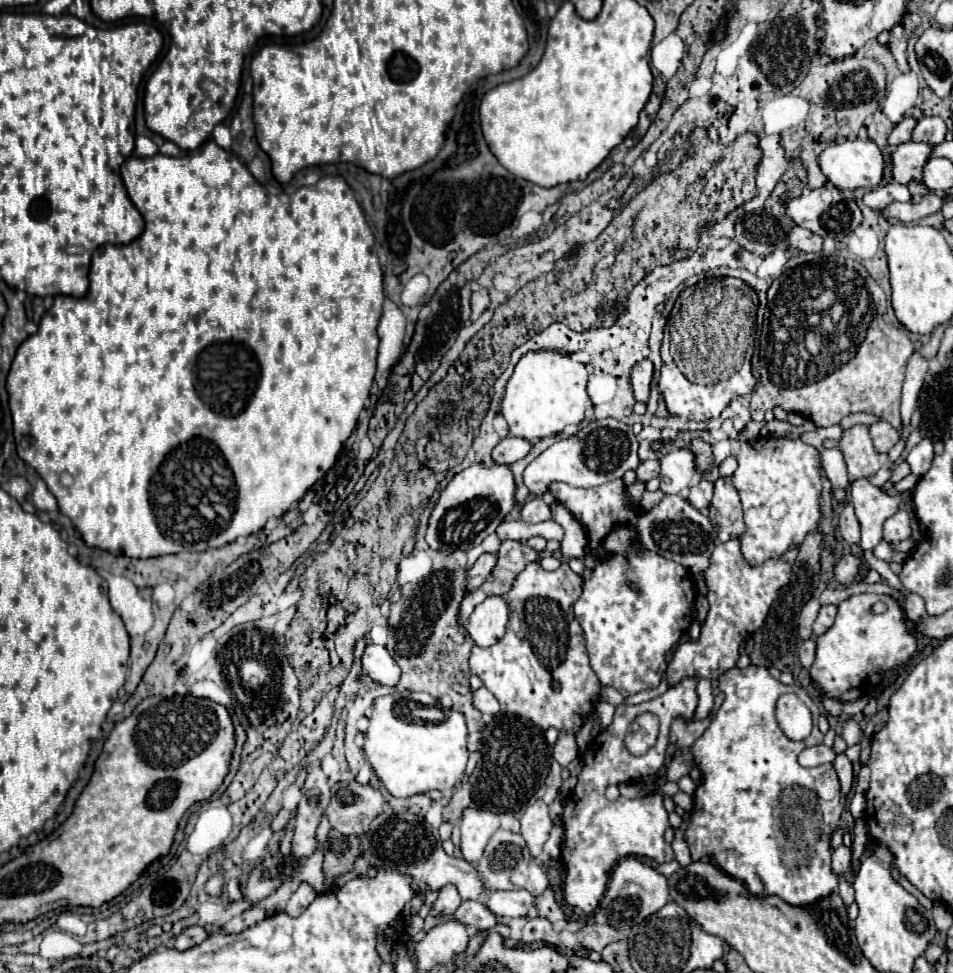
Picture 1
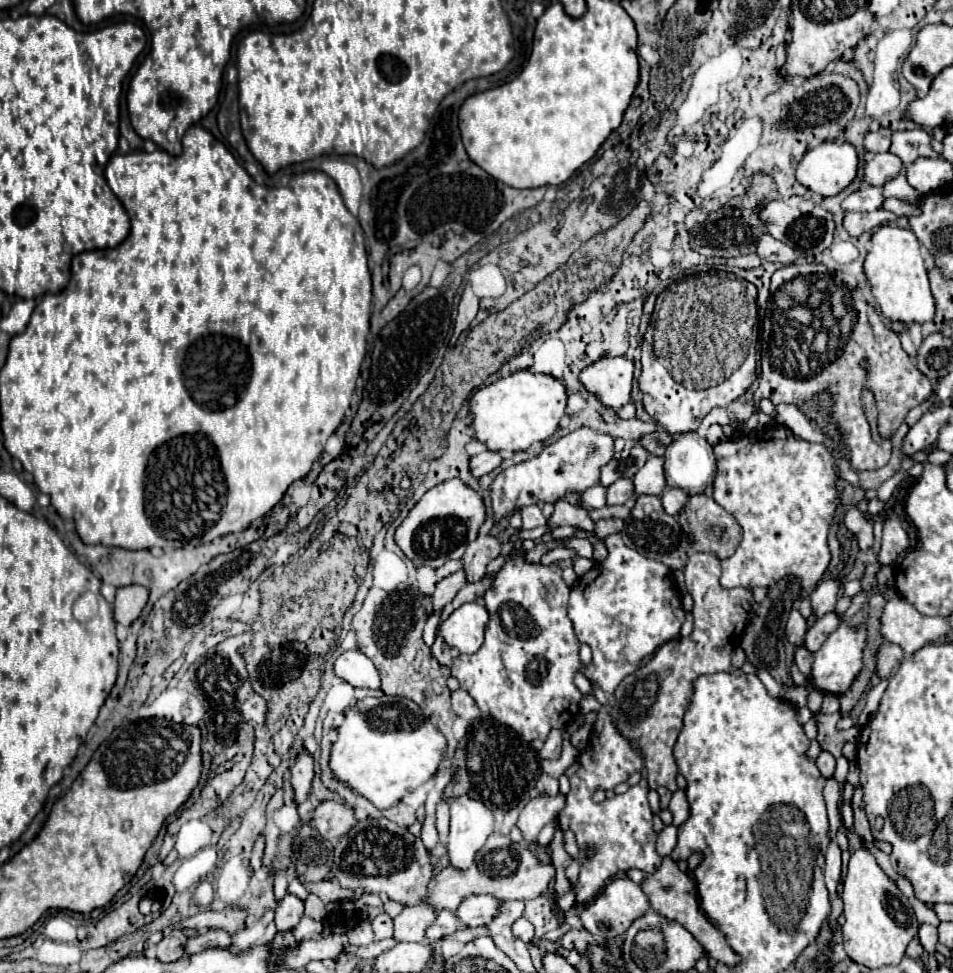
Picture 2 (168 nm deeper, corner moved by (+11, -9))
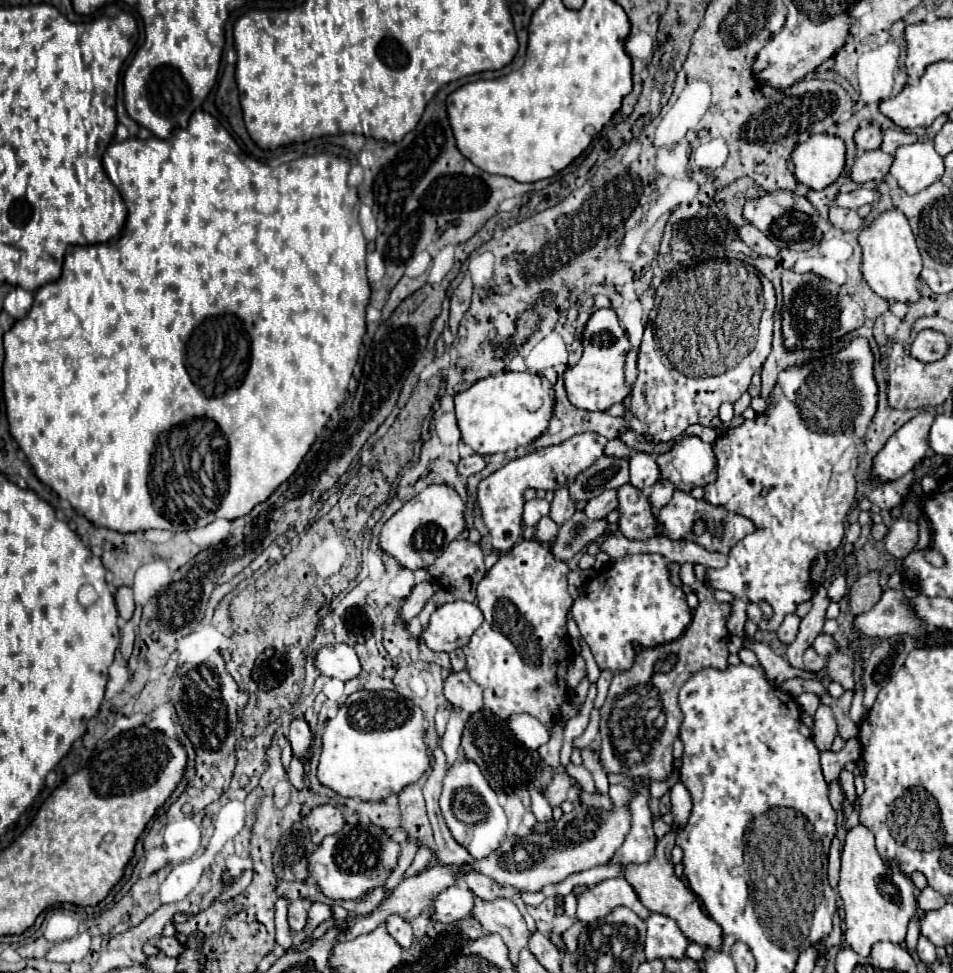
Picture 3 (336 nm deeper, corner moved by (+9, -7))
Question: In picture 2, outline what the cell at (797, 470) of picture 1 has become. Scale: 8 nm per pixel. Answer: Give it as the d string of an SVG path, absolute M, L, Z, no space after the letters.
M776 425L776 429L766 429L758 433L752 431L748 433L748 439L752 439L752 445L726 439L714 447L714 455L718 461L718 473L714 479L714 501L722 505L728 513L732 513L744 531L742 543L738 545L736 553L730 559L722 561L720 583L726 589L768 589L784 577L800 577L800 597L806 597L816 589L830 563L828 531L834 519L834 511L842 501L836 489L836 481L838 463L844 459L844 455L842 451L826 449L826 445L794 437L792 429L786 425Z

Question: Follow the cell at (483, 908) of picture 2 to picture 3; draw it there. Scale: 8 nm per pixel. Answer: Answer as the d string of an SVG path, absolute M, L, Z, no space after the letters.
M460 881L458 885L448 887L444 893L440 893L440 897L436 897L432 917L440 923L454 923L460 919L470 919L472 909L474 909L474 895L466 887L466 883Z

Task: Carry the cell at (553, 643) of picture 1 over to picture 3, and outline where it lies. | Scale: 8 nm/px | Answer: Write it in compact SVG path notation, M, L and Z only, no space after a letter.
M520 539L498 563L484 575L478 585L478 607L484 613L482 627L472 635L464 649L466 673L484 691L484 705L490 707L498 717L508 719L510 715L528 713L540 723L550 723L560 715L560 707L570 695L566 671L572 665L572 651L566 629L566 615L572 607L572 597L566 585L568 565L554 557L548 545L532 539Z

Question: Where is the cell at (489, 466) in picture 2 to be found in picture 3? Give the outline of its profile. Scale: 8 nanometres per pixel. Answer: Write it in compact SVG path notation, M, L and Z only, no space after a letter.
M474 453L474 455L470 455L470 457L460 459L460 463L458 463L458 473L460 473L462 479L468 479L470 475L480 473L484 467L486 467L486 459L484 459L482 455Z

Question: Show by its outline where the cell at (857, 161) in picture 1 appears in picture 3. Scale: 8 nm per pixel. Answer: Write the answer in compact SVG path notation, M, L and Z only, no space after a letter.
M812 135L794 149L792 165L798 183L822 191L842 175L846 165L846 143L840 137Z

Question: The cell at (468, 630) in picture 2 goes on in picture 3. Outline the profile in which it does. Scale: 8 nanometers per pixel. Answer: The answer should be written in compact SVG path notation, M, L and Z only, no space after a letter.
M454 601L438 607L422 639L432 651L454 651L454 645L462 647L470 641L474 631L482 625L484 615L476 603Z

